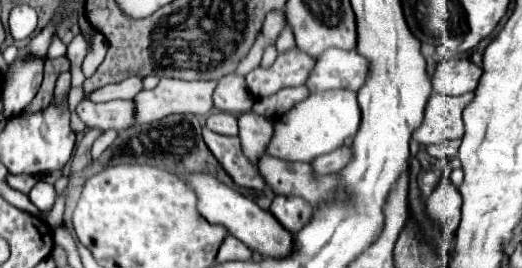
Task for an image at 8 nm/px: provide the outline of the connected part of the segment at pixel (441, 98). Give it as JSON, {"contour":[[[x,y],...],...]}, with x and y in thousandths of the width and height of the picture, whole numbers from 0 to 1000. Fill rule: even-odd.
{"contour":[[[830,347],[818,407],[814,407],[814,444],[807,474],[791,489],[791,519],[826,541],[826,534],[852,534],[856,519],[883,519],[887,511],[887,451],[883,451],[883,414],[902,384],[906,347],[891,354],[845,354]]]}

